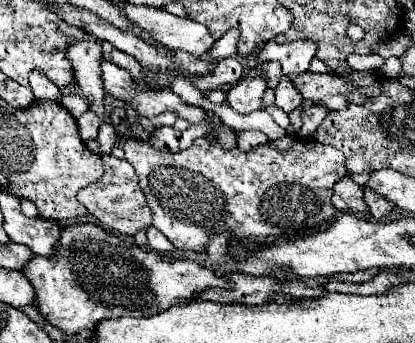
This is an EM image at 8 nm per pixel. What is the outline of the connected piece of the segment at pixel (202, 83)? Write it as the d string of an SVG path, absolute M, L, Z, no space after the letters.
M227 57L227 59L219 61L219 65L213 69L213 73L193 77L193 85L201 93L207 93L207 91L213 91L213 89L217 89L221 85L241 81L241 77L243 77L243 65L237 59Z

